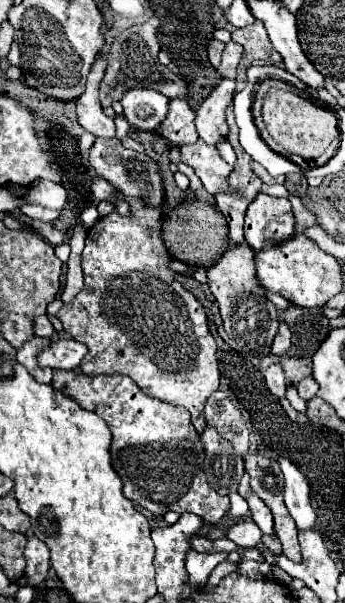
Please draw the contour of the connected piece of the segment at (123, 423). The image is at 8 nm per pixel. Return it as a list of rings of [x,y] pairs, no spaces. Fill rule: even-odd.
[[[53,371],[51,387],[79,403],[79,407],[101,415],[111,431],[111,463],[117,475],[123,481],[123,495],[133,503],[141,505],[153,515],[165,515],[167,511],[175,513],[193,513],[203,519],[207,525],[219,525],[229,511],[229,497],[219,495],[207,483],[203,473],[203,447],[199,435],[191,423],[191,415],[185,407],[171,405],[167,401],[145,395],[133,379],[125,375],[85,375],[81,371]]]

